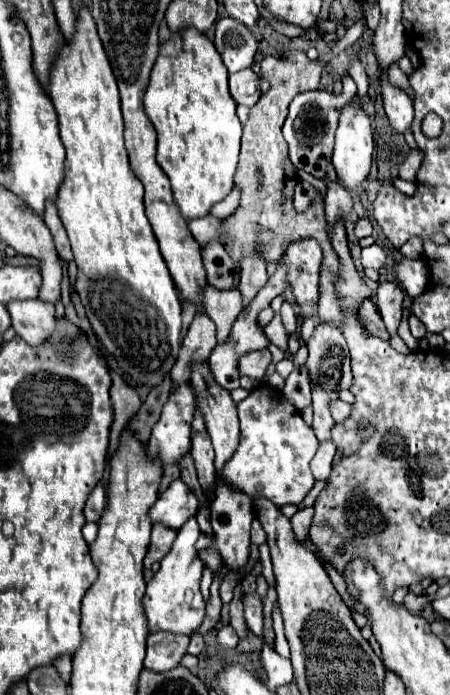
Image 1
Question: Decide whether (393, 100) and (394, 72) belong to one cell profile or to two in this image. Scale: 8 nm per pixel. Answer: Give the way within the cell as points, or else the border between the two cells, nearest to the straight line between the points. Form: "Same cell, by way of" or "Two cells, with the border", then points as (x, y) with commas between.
Two cells, with the border (388, 67), (388, 77), (391, 85), (397, 88), (402, 88), (402, 90), (405, 93), (407, 93), (410, 99), (412, 99), (413, 101)

